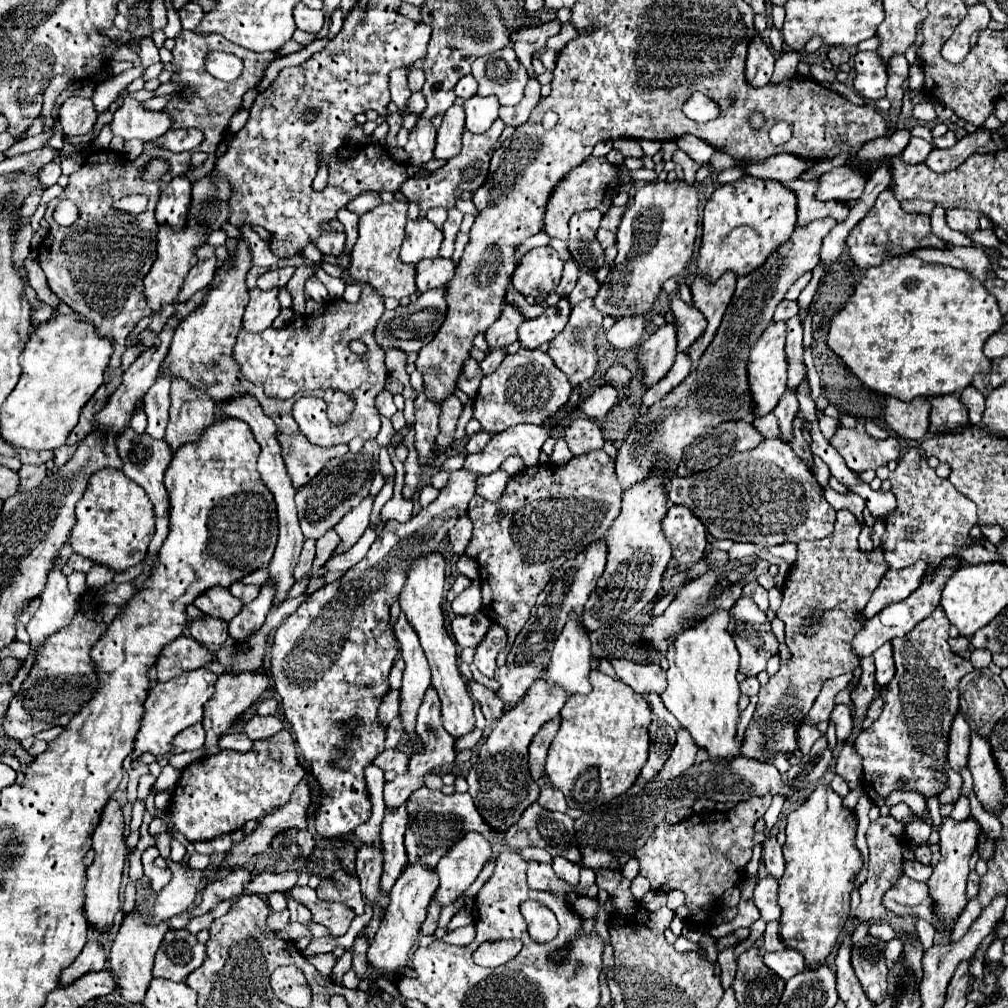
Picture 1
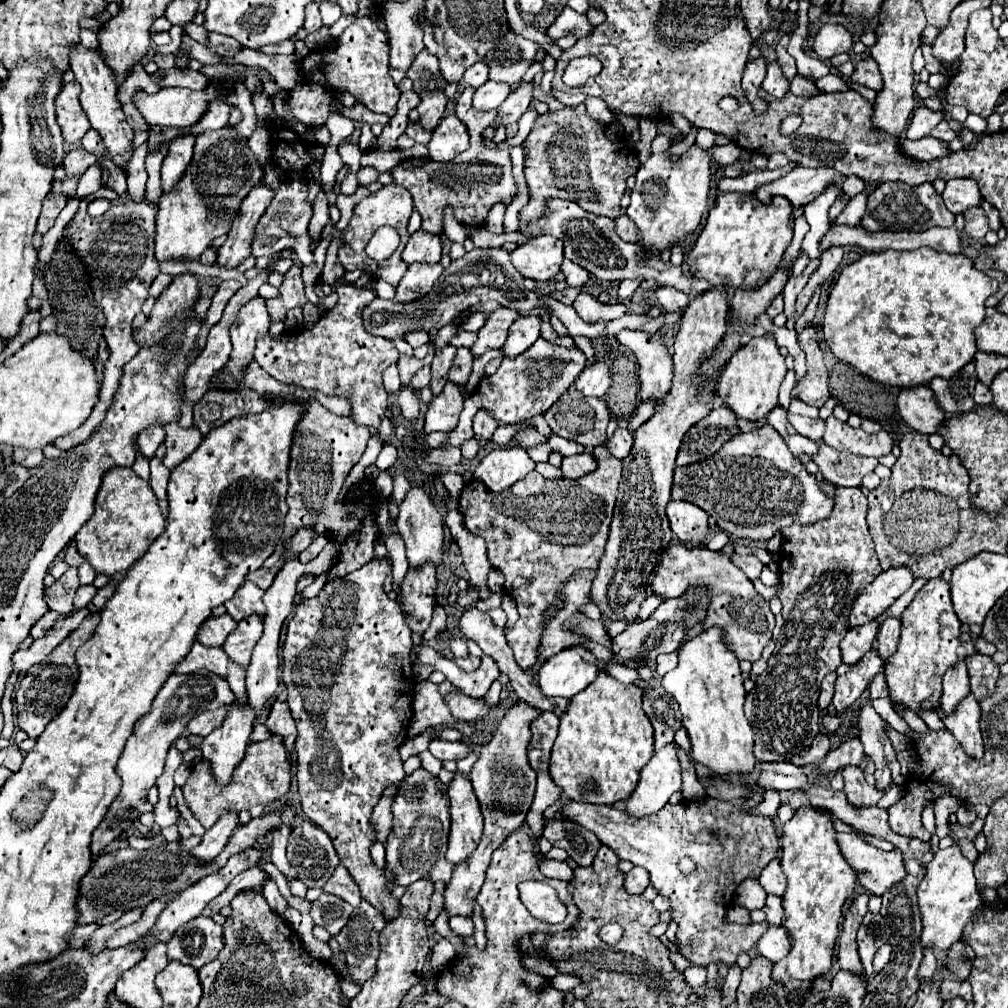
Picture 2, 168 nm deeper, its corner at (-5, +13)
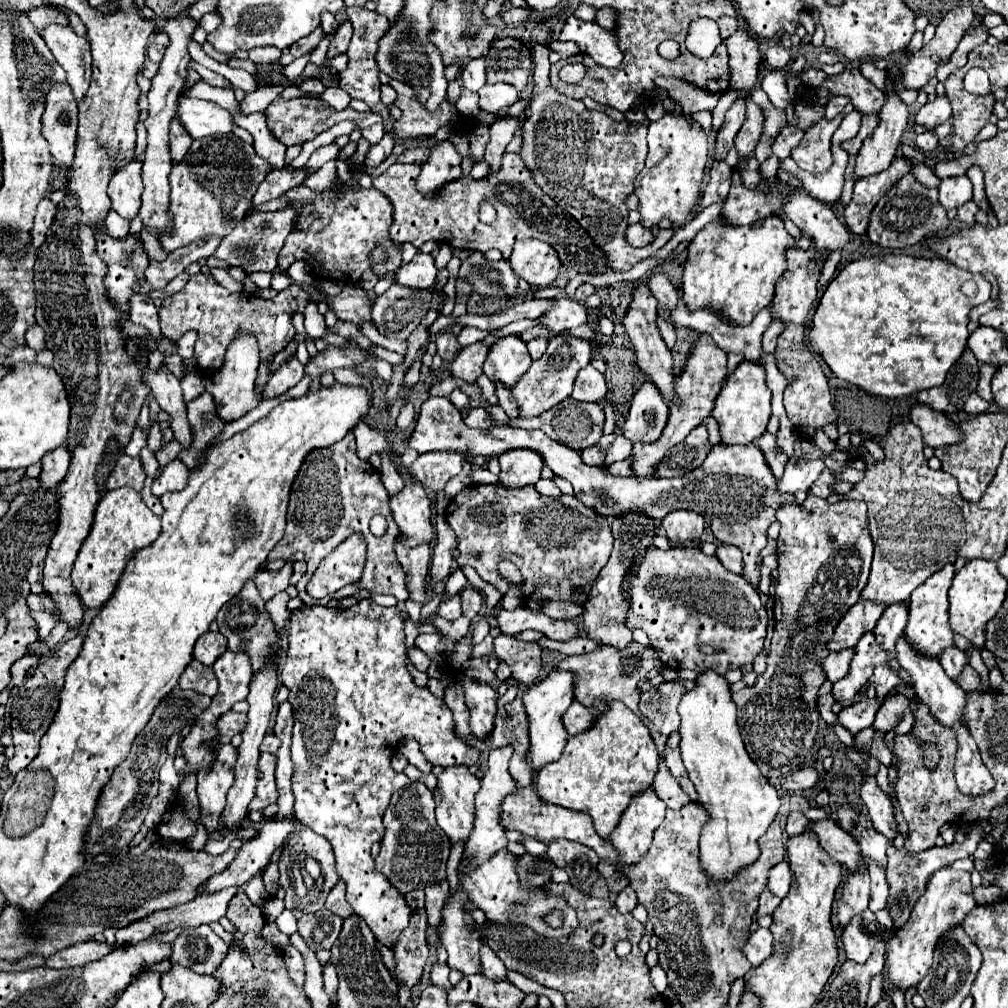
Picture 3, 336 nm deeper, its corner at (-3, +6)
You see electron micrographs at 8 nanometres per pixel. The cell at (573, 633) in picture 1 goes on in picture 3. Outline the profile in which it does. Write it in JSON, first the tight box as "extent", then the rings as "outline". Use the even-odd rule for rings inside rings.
{"extent":[522,669,574,773],"outline":[[[552,669],[548,673],[548,677],[544,677],[540,683],[528,687],[522,695],[524,711],[528,715],[528,737],[530,737],[530,747],[528,747],[528,753],[526,753],[526,761],[528,761],[528,765],[532,767],[534,773],[538,773],[544,765],[552,763],[554,759],[560,759],[562,749],[568,741],[568,733],[564,731],[562,715],[566,713],[568,705],[572,703],[572,683],[574,683],[572,673]]]}

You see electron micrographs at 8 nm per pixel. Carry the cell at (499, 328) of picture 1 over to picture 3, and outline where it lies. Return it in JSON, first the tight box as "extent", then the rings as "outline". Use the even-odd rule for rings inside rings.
{"extent":[448,341,488,383],"outline":[[[480,341],[462,347],[448,371],[456,379],[464,379],[466,383],[476,383],[476,379],[482,375],[482,363],[486,355],[488,355],[488,347],[484,347]]]}

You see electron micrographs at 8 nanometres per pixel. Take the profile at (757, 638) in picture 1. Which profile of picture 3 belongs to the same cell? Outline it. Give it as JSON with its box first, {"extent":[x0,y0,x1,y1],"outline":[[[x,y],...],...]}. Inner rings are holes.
{"extent":[626,547,768,675],"outline":[[[650,547],[638,561],[638,567],[628,573],[626,595],[630,601],[626,619],[628,627],[646,631],[652,647],[656,647],[656,653],[660,655],[660,661],[670,669],[694,669],[700,673],[712,669],[722,675],[730,669],[752,663],[764,645],[768,615],[758,593],[742,575],[730,573],[716,557],[704,555],[698,547],[672,547],[666,551]],[[700,643],[712,647],[714,653],[704,655],[698,649]]]}

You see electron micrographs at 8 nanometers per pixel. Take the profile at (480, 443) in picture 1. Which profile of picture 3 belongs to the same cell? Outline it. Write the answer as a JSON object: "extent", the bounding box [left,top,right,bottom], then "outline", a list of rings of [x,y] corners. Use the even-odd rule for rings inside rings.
{"extent":[464,407,492,429],"outline":[[[472,407],[464,419],[464,423],[468,427],[474,427],[474,429],[490,429],[492,427],[492,419],[488,415],[488,411],[484,407]]]}

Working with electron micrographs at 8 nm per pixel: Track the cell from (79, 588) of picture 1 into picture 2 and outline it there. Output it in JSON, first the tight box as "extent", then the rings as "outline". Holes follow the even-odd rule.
{"extent":[46,568,80,614],"outline":[[[68,568],[64,572],[64,576],[60,580],[56,580],[50,588],[46,588],[46,604],[50,610],[56,610],[60,614],[66,614],[70,612],[74,606],[72,606],[72,598],[76,594],[80,586],[80,580],[78,580],[78,568]]]}

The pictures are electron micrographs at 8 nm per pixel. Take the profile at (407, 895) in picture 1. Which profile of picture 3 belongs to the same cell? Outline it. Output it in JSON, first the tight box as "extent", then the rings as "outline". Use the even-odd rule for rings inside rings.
{"extent":[394,911,428,987],"outline":[[[414,911],[410,925],[402,931],[396,941],[394,955],[396,955],[396,981],[404,981],[408,987],[414,987],[424,971],[428,959],[428,943],[424,937],[426,931],[426,911]]]}

